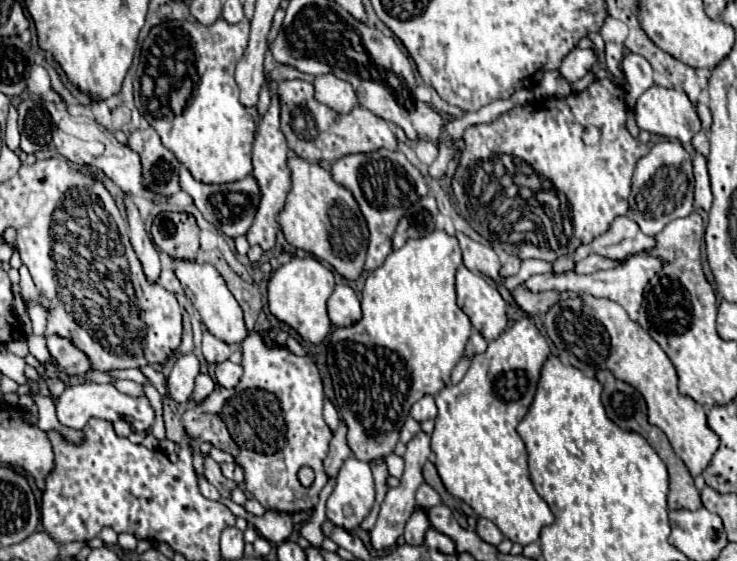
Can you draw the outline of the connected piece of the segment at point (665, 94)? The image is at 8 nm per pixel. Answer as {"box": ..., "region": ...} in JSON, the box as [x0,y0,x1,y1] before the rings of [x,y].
{"box":[634,85,700,145],"region":[[[652,85],[648,91],[644,91],[638,97],[634,115],[636,115],[636,123],[640,129],[654,133],[654,135],[662,135],[666,139],[678,139],[684,145],[688,145],[692,137],[700,131],[700,119],[696,115],[694,105],[690,103],[684,91],[676,91],[676,89],[664,89],[664,87]]]}

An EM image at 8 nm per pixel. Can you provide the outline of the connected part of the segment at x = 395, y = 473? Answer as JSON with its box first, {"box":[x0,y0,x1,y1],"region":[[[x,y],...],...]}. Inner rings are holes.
{"box":[386,453,404,479],"region":[[[390,453],[390,455],[386,455],[386,465],[388,465],[388,471],[392,477],[398,477],[398,479],[402,477],[402,473],[404,473],[404,459],[402,457]]]}

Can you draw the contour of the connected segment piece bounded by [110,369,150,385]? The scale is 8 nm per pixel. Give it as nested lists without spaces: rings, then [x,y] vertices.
[[[122,369],[122,371],[110,371],[112,377],[118,377],[118,379],[132,379],[140,385],[150,385],[148,377],[140,371],[140,369]]]

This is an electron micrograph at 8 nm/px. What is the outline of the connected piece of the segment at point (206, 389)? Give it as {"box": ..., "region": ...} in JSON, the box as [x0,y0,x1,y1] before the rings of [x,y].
{"box":[192,375,214,403],"region":[[[198,375],[196,377],[196,387],[194,387],[194,393],[192,393],[192,401],[198,403],[198,401],[204,401],[210,393],[214,391],[214,381],[208,377],[208,375]]]}

